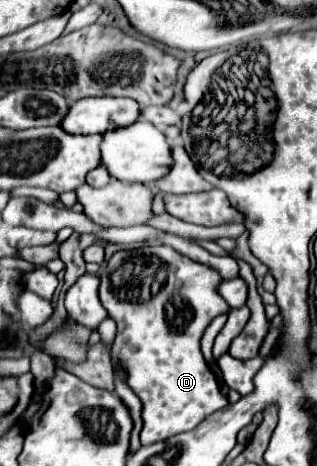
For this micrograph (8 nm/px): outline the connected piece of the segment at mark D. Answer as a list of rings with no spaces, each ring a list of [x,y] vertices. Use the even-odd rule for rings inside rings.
[[[156,244],[116,252],[108,260],[108,268],[100,272],[100,278],[100,300],[108,310],[108,316],[112,316],[118,324],[112,362],[122,362],[128,372],[130,388],[144,404],[144,430],[140,432],[140,444],[150,446],[174,434],[190,432],[206,416],[224,408],[228,404],[228,398],[218,390],[218,380],[200,352],[200,338],[204,336],[208,324],[218,314],[230,310],[226,300],[218,294],[218,286],[222,284],[220,272],[206,264],[190,260],[172,246]]]

